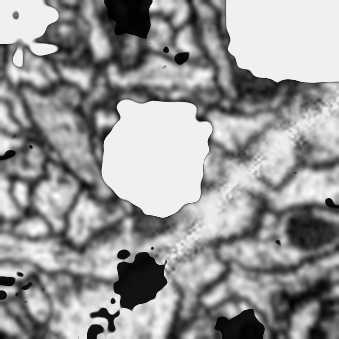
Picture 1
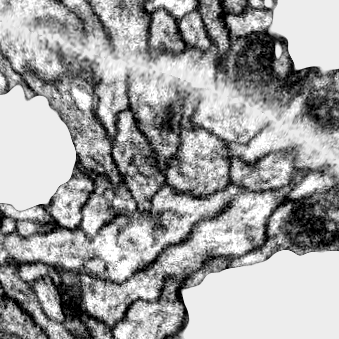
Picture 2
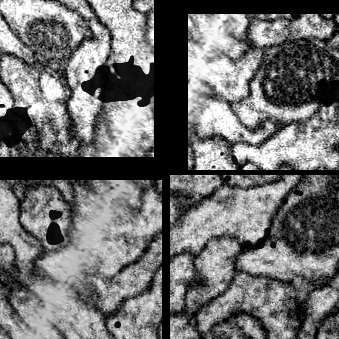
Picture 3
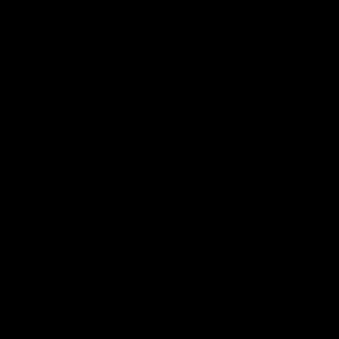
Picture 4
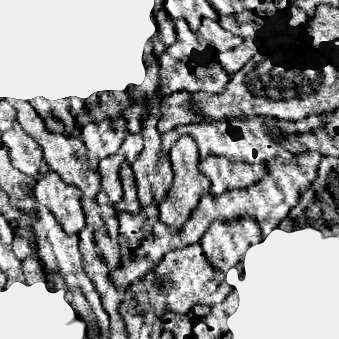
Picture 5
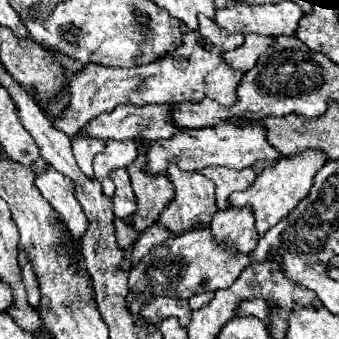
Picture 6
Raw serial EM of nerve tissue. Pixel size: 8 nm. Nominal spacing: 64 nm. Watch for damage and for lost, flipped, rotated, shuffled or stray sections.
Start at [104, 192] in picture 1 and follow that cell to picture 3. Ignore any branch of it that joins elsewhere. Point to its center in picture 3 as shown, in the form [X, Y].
[51, 120]

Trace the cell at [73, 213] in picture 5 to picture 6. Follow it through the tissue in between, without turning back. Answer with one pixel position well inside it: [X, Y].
[58, 189]

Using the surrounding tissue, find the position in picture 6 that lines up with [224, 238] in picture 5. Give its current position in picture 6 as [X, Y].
[227, 232]

